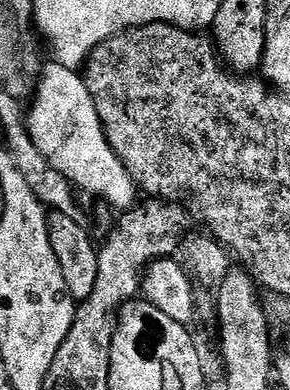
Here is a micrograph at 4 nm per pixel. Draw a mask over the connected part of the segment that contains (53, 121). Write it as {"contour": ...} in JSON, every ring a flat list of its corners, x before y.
{"contour":[[56,62,42,67,37,90,27,108,27,123,43,158,47,158,63,178,70,180,74,189,102,196,113,210,128,210,138,203,139,186,109,144,91,90,87,90,84,75,78,69]]}

